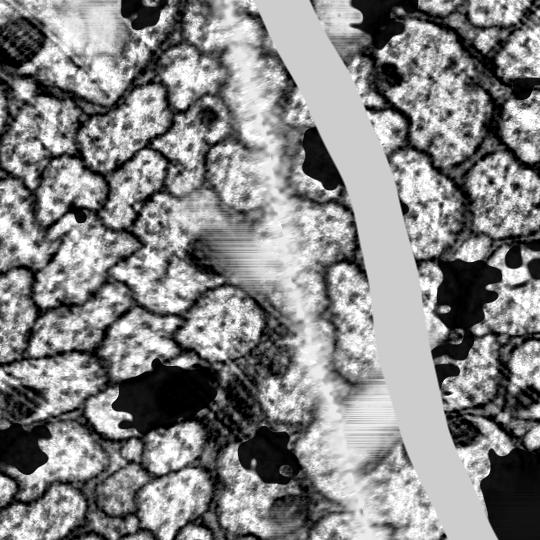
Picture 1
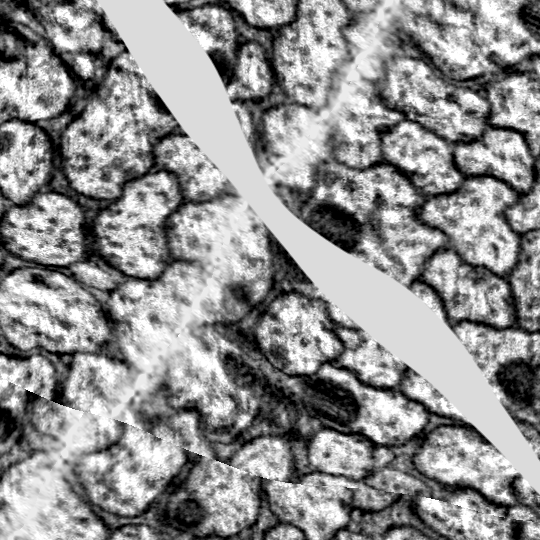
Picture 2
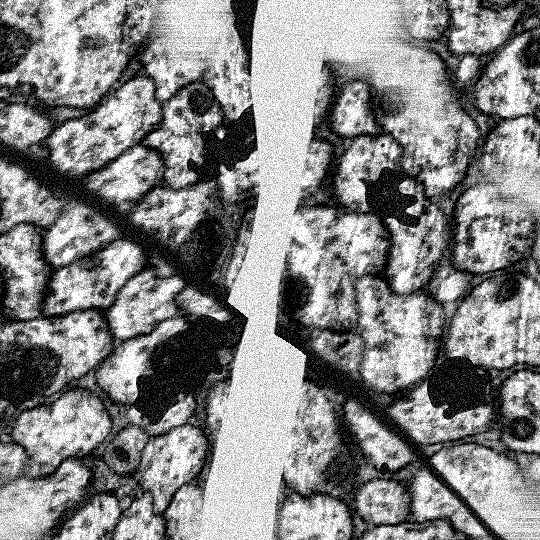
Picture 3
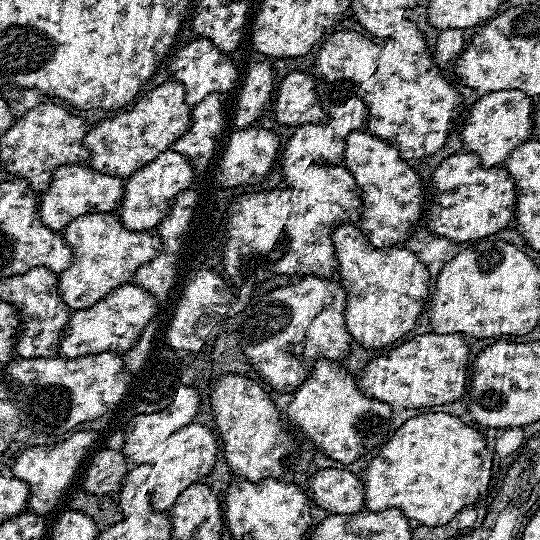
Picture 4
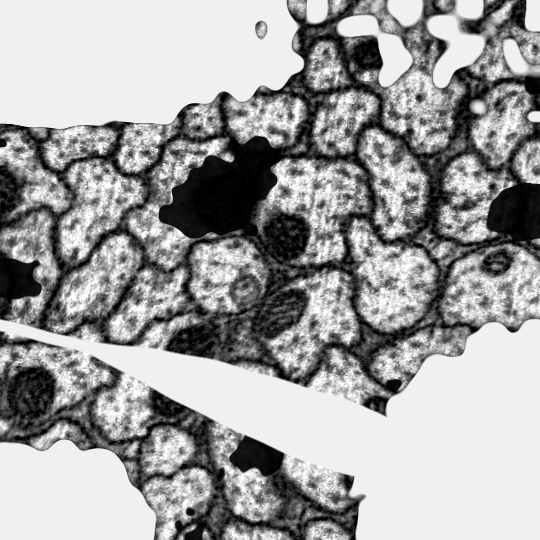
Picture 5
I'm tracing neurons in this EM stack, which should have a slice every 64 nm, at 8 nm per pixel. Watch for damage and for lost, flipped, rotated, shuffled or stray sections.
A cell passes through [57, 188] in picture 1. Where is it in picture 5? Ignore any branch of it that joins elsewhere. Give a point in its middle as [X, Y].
[74, 139]

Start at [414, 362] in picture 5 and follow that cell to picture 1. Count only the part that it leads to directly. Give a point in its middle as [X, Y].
[466, 372]

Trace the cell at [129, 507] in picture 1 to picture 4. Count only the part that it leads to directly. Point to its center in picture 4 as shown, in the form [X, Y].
[102, 475]

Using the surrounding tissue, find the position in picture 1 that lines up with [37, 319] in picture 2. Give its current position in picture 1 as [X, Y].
[529, 304]

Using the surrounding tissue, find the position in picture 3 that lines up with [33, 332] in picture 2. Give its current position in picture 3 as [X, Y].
[528, 347]

